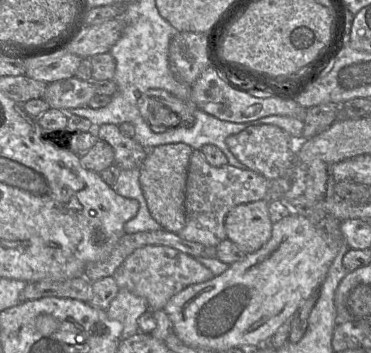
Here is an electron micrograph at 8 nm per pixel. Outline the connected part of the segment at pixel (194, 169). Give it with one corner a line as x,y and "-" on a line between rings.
194,150
190,156
187,180
185,186
185,225
177,234
192,242
200,243
204,246
216,247
221,241
227,239
225,231
225,218
227,214
236,206
250,202
267,199
269,190
269,180
250,169
239,169
230,164
222,167
210,165
200,150

